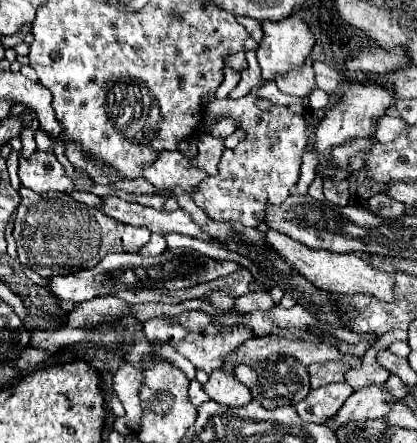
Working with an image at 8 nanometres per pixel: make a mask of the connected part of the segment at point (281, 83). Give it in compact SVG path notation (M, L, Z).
M306 65L306 69L300 69L298 73L286 73L286 77L278 77L276 85L286 95L308 97L312 93L312 89L316 87L314 69L312 69L312 65Z

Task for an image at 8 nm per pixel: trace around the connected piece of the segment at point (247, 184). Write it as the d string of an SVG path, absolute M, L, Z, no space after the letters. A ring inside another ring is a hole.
M244 95L238 101L212 99L210 105L206 105L206 113L212 117L222 113L236 119L246 131L246 139L234 149L224 149L218 163L218 175L206 177L198 189L192 191L192 199L216 221L232 219L248 227L258 227L262 223L262 213L266 213L266 205L280 205L298 183L300 157L308 141L306 119L294 115L288 107L272 107L270 113L262 113L256 107L254 95Z

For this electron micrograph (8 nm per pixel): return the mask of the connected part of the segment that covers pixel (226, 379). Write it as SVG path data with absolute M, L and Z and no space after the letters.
M220 369L210 375L208 383L204 385L204 391L212 401L226 407L242 407L252 401L250 391L242 387L232 373L222 373Z

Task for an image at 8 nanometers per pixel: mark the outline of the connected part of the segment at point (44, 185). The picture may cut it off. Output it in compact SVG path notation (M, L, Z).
M34 151L30 159L20 157L18 175L22 187L28 187L36 193L46 193L46 191L70 193L74 189L74 183L68 179L64 167L60 165L54 153Z

